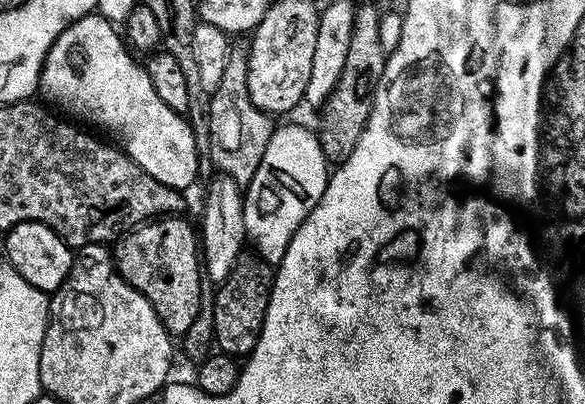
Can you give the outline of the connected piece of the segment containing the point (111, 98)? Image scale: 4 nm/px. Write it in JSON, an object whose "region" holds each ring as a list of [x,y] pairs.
{"region":[[[105,19],[102,23],[102,31],[90,31],[90,47],[82,47],[82,51],[78,51],[78,47],[66,47],[66,55],[70,55],[70,51],[74,51],[74,75],[70,75],[70,79],[50,79],[50,83],[40,83],[40,95],[43,95],[41,96],[43,100],[51,99],[46,101],[53,104],[55,108],[58,106],[59,112],[67,111],[62,113],[83,124],[91,123],[91,125],[86,124],[91,128],[103,127],[104,130],[111,131],[115,135],[113,138],[132,159],[142,155],[146,163],[154,163],[154,159],[162,159],[162,155],[170,155],[174,147],[196,147],[193,131],[187,120],[172,109],[168,109],[168,105],[164,105],[164,101],[156,97],[156,89],[152,89],[152,81],[146,75],[143,64],[133,59],[135,56],[128,50],[115,24]]]}

